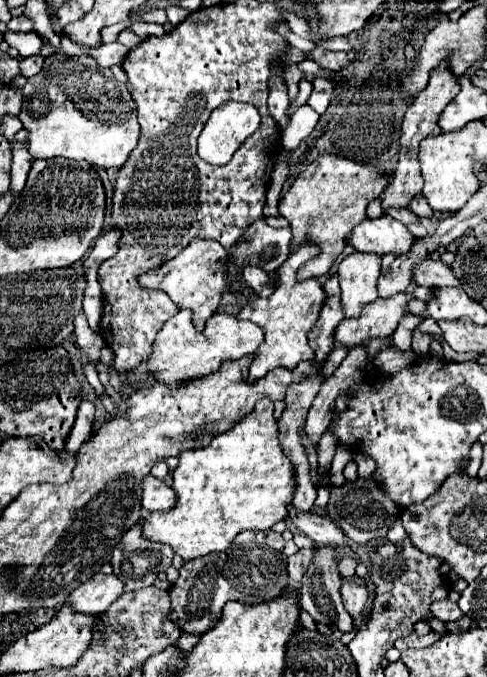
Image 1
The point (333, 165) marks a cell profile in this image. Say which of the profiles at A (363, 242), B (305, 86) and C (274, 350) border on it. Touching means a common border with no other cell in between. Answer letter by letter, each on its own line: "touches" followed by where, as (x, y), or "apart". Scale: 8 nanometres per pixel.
A: touches (352, 230)
B: apart
C: touches (306, 261)

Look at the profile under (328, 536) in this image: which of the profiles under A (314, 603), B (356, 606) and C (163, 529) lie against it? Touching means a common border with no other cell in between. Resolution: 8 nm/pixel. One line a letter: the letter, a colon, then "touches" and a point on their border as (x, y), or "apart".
A: touches (326, 545)
B: apart
C: touches (287, 510)

